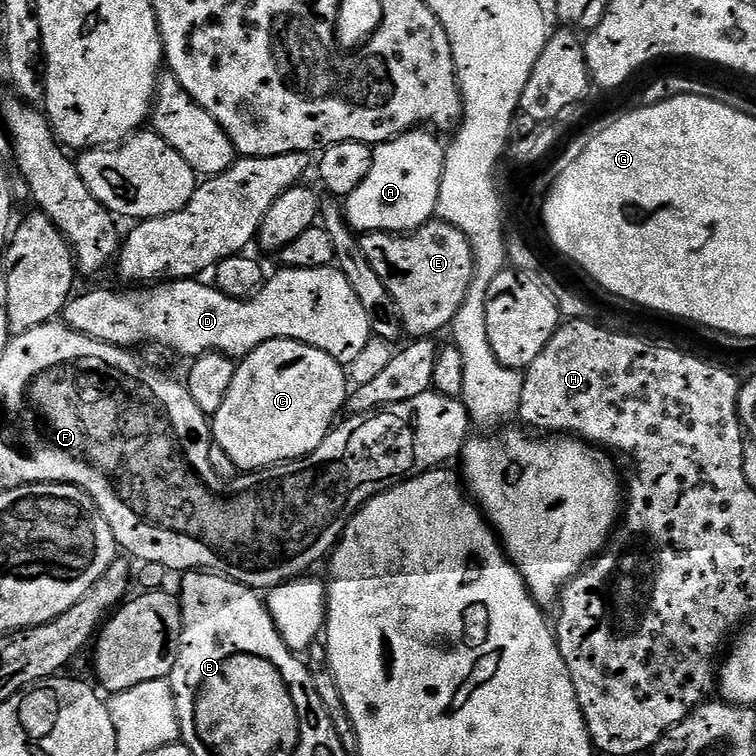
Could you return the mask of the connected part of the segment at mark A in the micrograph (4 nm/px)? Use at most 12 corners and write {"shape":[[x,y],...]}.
{"shape":[[417,126],[372,148],[343,205],[365,232],[436,216],[446,151]]}

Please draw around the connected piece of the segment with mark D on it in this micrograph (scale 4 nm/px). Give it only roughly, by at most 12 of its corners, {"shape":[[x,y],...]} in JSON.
{"shape":[[336,266],[247,299],[196,278],[73,295],[62,320],[124,349],[243,358],[297,340],[352,365],[373,335]]}

